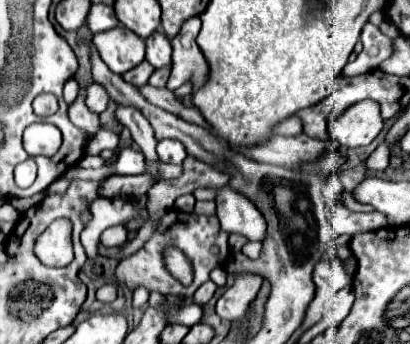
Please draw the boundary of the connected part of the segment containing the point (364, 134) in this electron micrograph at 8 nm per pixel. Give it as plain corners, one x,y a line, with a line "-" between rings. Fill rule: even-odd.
361,100
347,108
329,124
331,136
343,148
369,146
377,134
383,130
383,118
379,114
379,104
373,100

